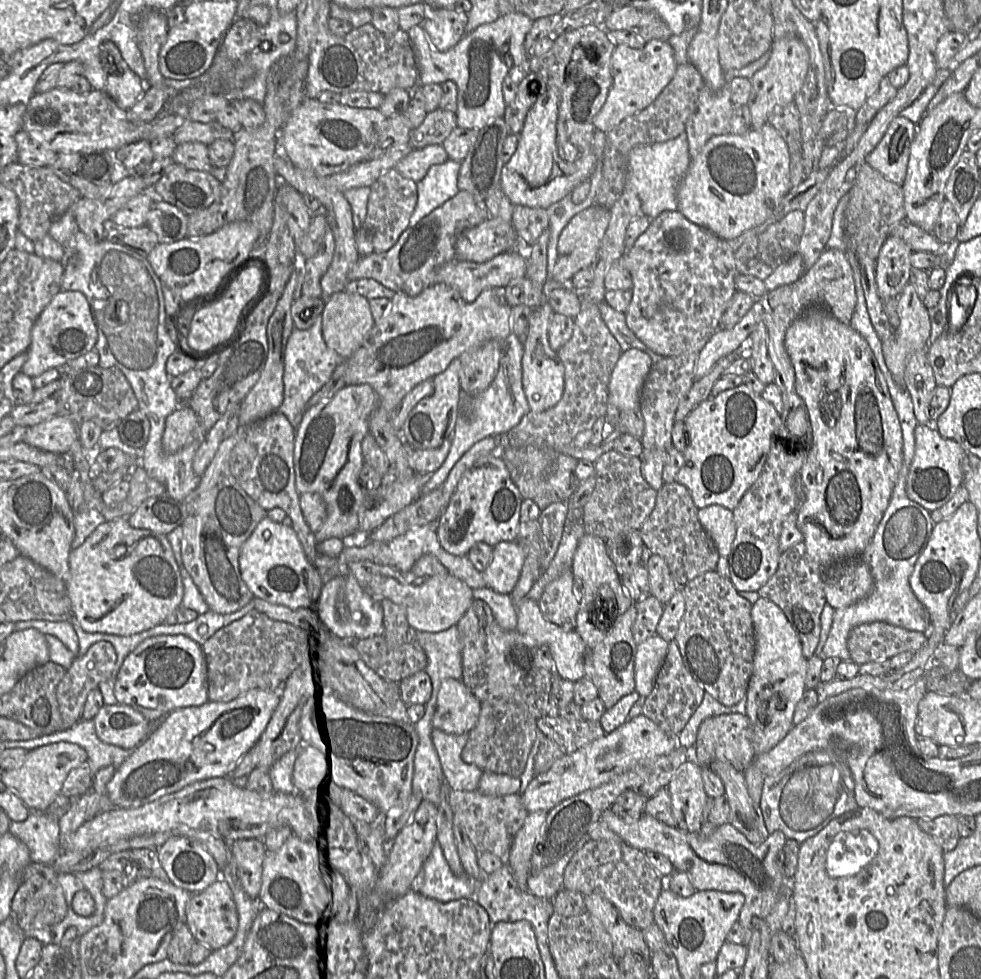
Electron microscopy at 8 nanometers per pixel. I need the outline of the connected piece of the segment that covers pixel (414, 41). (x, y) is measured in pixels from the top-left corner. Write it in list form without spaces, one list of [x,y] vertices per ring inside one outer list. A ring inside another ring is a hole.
[[[521,13],[500,15],[495,21],[482,24],[473,32],[465,34],[446,52],[431,45],[421,24],[411,27],[407,32],[418,63],[419,83],[427,85],[442,84],[447,80],[455,82],[458,89],[457,126],[482,129],[491,120],[504,115],[506,104],[502,83],[513,67],[528,64],[524,41],[532,23],[532,19]]]

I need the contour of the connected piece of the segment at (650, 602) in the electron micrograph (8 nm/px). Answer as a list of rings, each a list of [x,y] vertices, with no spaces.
[[[653,595],[634,601],[637,618],[632,627],[634,641],[637,645],[656,635],[658,623],[664,611],[664,605]]]

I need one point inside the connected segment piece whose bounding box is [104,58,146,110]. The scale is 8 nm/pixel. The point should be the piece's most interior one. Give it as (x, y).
(123, 86)

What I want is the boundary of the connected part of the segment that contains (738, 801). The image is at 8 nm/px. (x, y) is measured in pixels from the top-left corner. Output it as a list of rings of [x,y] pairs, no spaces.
[[[720,760],[713,761],[710,768],[724,784],[724,794],[730,806],[730,824],[751,843],[763,843],[770,833],[765,826],[760,805],[753,802],[748,793],[744,773],[737,771],[729,762]]]

